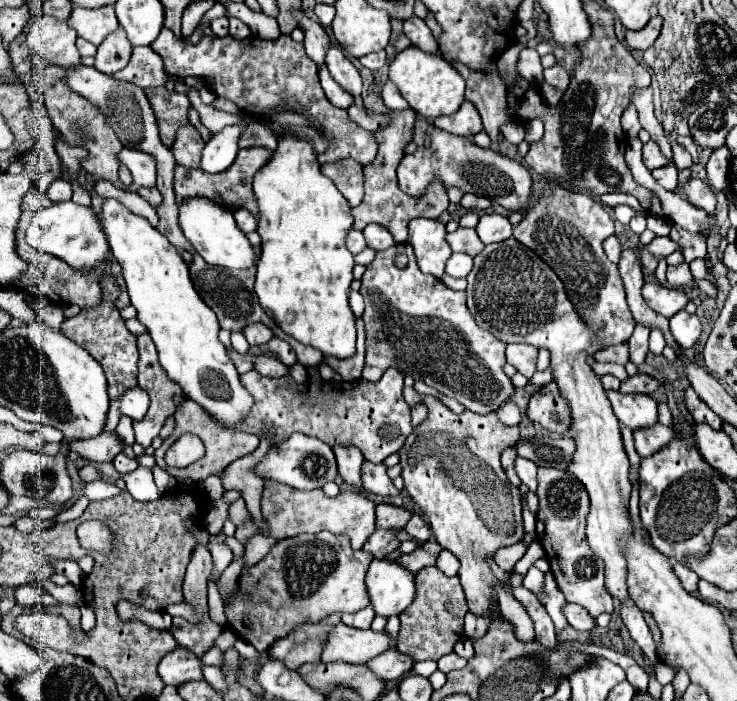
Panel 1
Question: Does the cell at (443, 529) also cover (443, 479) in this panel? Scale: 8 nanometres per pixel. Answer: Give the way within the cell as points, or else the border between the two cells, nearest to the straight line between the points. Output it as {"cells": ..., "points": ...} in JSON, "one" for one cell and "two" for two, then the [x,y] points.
{"cells":"one","points":[[443,504]]}

